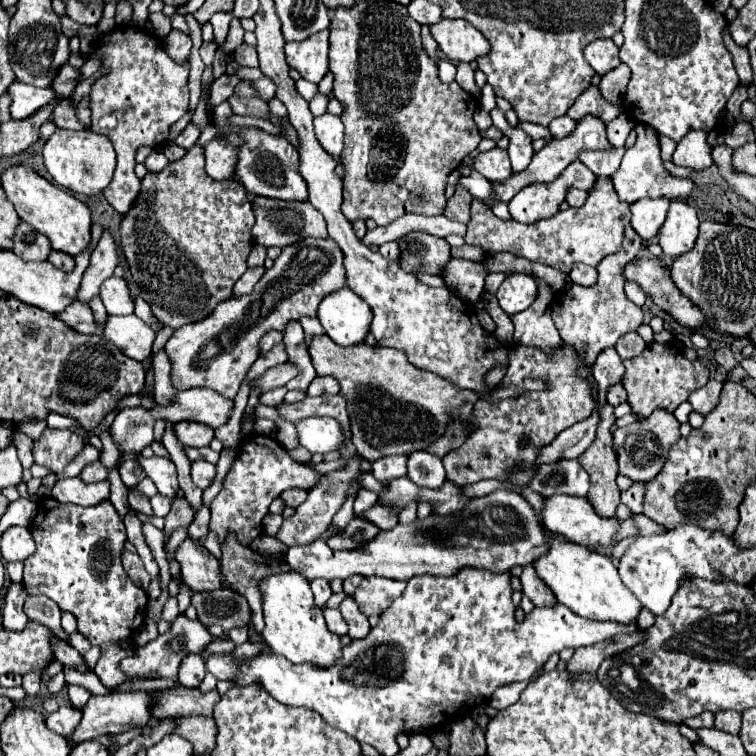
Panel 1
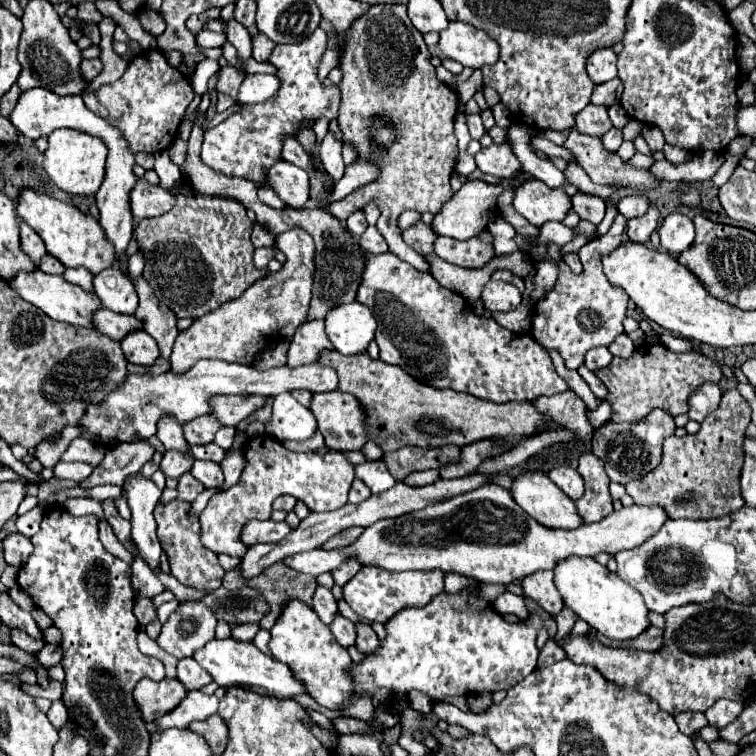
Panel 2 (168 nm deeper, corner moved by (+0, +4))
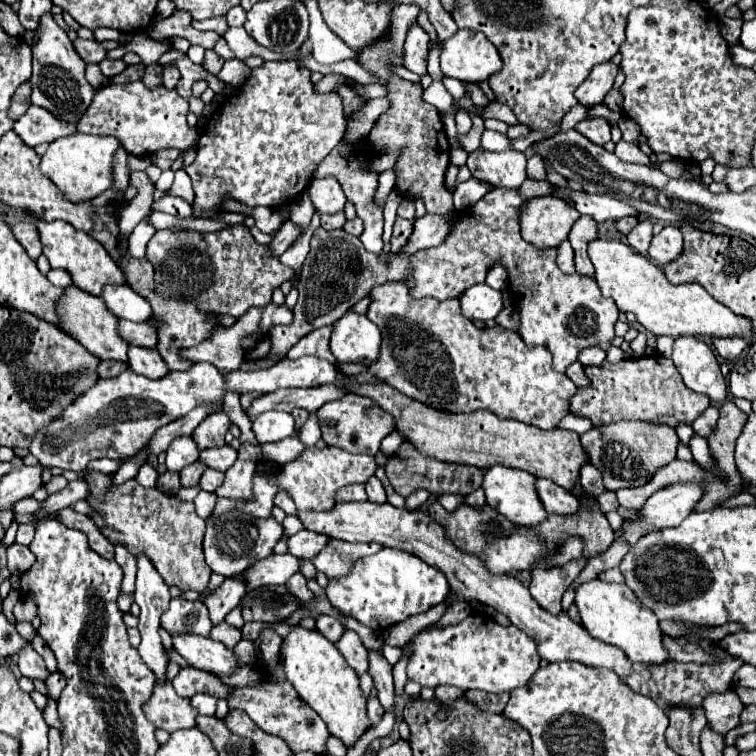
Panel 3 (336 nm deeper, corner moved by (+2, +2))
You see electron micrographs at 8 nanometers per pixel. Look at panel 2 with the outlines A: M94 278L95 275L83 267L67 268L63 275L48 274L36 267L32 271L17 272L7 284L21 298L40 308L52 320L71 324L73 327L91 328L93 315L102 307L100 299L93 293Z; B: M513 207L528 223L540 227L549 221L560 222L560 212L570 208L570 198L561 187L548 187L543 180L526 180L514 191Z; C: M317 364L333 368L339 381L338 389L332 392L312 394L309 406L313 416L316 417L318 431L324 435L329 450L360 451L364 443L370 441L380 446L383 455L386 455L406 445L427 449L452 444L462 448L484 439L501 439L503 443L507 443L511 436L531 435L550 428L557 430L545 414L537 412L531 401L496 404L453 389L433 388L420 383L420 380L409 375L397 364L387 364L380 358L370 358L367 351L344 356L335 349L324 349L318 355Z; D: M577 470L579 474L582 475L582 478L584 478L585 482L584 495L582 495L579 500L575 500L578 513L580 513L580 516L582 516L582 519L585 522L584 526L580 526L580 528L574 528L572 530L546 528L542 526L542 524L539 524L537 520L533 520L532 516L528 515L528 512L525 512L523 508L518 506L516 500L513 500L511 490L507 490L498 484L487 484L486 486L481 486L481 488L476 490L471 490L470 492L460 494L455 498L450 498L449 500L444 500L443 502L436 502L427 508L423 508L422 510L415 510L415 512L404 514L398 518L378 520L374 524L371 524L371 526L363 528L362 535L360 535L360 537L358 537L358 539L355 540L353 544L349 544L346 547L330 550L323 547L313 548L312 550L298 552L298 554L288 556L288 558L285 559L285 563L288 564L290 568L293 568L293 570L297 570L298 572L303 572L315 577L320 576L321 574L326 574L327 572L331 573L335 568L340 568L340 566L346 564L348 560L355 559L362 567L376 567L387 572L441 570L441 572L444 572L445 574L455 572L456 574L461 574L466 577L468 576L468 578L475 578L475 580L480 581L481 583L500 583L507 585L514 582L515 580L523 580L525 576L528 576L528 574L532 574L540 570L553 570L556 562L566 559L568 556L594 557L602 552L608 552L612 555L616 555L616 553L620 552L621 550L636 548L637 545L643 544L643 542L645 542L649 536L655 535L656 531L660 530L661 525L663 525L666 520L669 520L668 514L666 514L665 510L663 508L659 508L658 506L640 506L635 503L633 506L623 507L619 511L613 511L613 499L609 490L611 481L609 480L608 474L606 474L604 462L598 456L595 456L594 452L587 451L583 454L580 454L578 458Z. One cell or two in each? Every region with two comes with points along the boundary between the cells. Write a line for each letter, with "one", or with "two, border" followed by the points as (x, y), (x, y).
A: two, border (62, 275), (77, 285), (92, 293)
B: one
C: two, border (337, 389), (350, 393), (357, 400), (364, 414), (364, 430), (367, 440)
D: two, border (613, 511), (598, 521), (585, 523)

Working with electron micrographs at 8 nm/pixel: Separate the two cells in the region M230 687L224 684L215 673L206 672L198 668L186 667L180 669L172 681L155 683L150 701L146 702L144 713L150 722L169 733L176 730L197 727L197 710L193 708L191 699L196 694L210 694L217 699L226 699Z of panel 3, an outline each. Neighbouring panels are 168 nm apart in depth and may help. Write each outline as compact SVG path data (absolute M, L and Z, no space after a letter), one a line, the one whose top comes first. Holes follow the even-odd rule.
M193 667L180 669L178 675L172 679L171 684L179 696L188 699L192 699L194 695L200 693L210 694L217 699L226 699L230 689L215 673Z
M171 681L155 683L150 701L146 702L144 707L144 713L150 722L169 733L174 733L180 729L197 727L196 717L199 716L197 710L192 706L191 699L179 696L172 687Z

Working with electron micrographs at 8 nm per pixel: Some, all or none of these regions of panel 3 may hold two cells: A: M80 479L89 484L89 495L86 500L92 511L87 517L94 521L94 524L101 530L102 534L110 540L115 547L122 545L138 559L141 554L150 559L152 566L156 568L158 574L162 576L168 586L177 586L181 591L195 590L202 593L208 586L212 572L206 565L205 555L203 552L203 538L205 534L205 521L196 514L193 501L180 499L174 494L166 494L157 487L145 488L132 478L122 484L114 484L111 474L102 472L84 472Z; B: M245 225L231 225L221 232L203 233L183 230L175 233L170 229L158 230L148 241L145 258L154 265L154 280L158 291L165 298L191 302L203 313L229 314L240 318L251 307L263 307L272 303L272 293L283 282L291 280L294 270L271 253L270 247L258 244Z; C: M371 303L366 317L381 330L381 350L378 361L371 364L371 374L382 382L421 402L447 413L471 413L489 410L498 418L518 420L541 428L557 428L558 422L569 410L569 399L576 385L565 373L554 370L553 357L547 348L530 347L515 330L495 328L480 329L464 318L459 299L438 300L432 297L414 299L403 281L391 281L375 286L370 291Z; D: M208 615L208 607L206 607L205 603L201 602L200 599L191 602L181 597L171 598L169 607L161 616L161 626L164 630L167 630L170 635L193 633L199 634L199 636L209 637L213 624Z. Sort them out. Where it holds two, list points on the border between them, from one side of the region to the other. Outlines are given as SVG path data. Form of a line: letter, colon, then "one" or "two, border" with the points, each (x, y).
A: one
B: one
C: one
D: one

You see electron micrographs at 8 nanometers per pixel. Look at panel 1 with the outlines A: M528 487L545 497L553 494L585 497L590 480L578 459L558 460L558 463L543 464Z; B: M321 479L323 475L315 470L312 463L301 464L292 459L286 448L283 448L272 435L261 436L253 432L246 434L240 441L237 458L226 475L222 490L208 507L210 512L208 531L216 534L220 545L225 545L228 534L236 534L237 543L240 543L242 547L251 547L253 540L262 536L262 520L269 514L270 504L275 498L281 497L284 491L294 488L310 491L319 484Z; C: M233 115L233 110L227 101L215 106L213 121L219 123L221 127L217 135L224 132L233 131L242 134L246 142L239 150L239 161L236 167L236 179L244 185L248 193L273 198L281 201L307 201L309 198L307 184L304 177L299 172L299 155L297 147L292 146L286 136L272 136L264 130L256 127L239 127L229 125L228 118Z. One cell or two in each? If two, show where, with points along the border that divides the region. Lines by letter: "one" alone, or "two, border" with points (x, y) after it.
A: one
B: one
C: one

